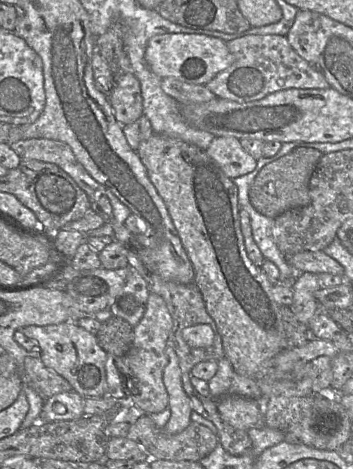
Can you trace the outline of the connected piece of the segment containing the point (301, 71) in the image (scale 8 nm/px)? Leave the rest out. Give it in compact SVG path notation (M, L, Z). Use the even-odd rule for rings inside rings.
M247 35L228 41L226 45L235 57L234 63L205 84L217 98L245 103L260 100L271 93L285 89L327 89L330 87L324 75L300 57L290 46L286 36Z

